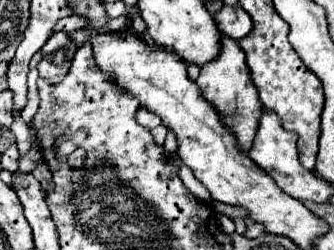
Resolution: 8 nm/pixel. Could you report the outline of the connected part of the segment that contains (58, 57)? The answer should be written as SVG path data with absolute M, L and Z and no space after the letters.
M53 33L41 49L43 59L37 65L39 75L49 85L55 85L55 83L63 81L63 77L69 71L69 65L71 65L71 59L73 59L75 51L77 51L77 45L69 39L67 33Z

